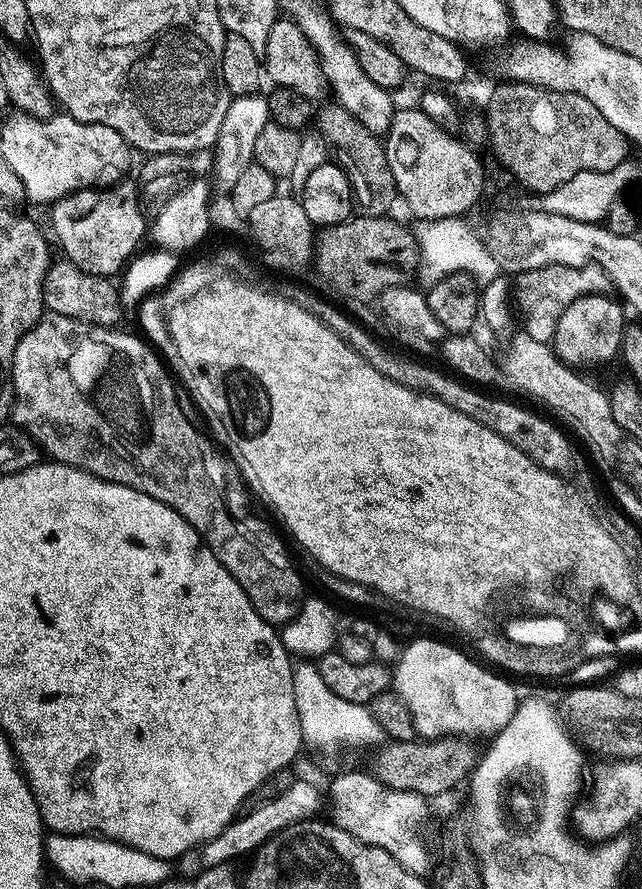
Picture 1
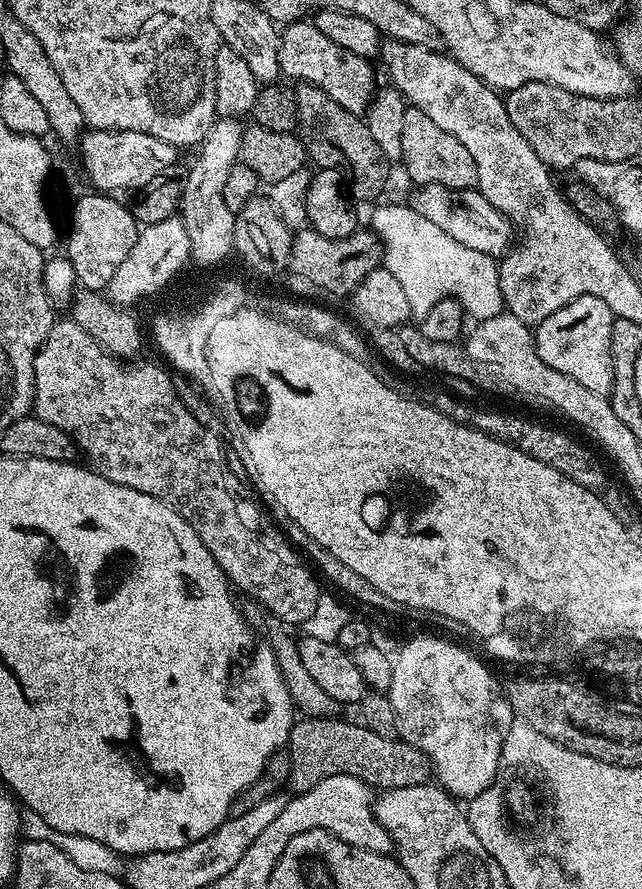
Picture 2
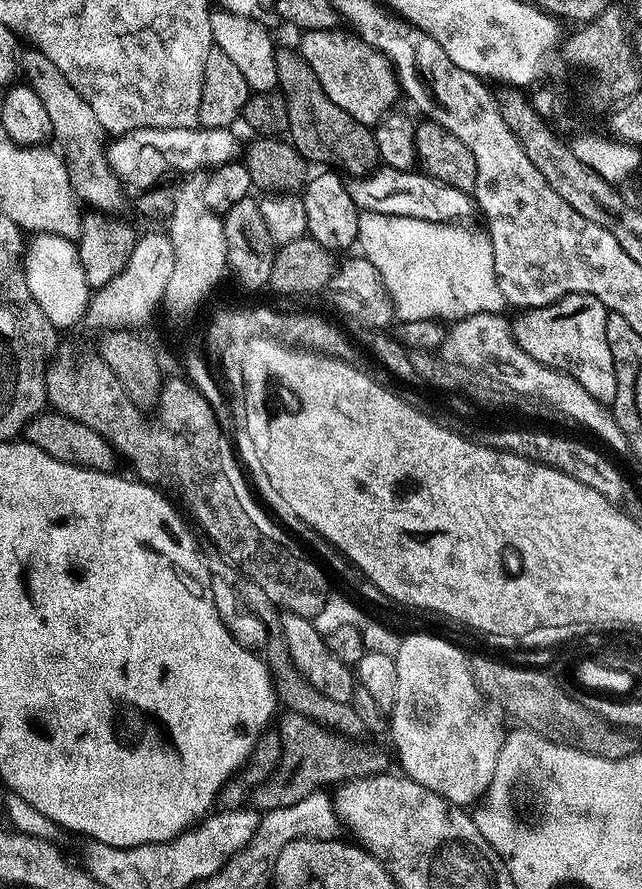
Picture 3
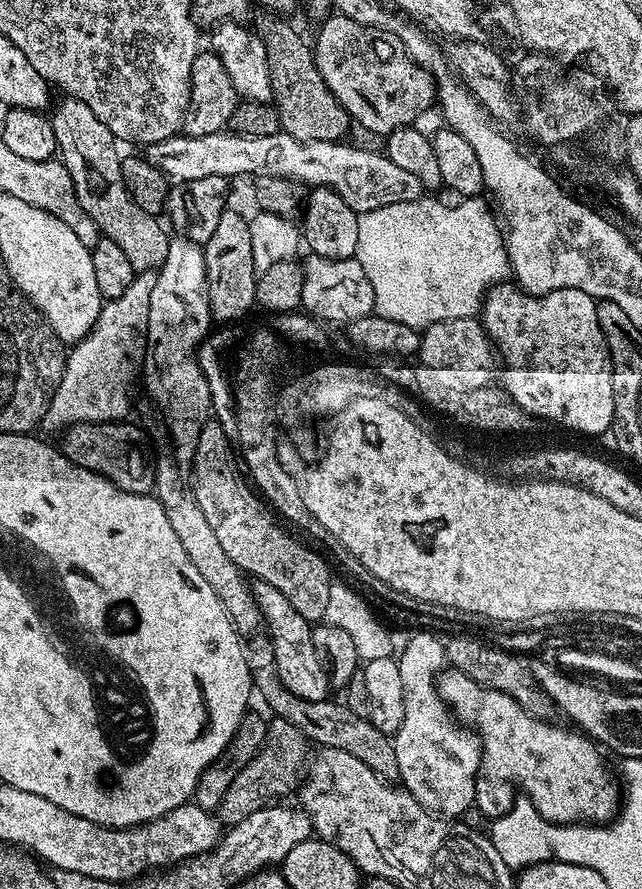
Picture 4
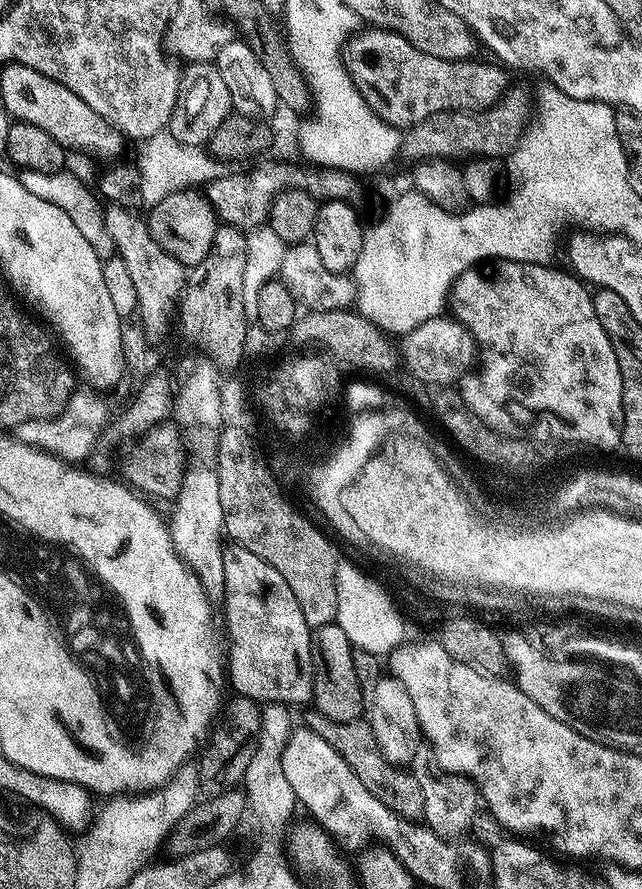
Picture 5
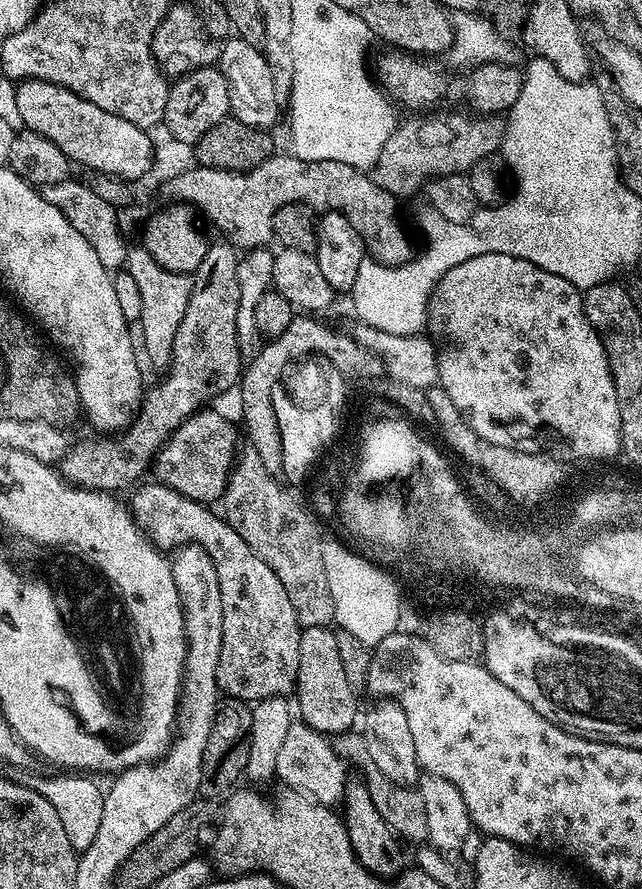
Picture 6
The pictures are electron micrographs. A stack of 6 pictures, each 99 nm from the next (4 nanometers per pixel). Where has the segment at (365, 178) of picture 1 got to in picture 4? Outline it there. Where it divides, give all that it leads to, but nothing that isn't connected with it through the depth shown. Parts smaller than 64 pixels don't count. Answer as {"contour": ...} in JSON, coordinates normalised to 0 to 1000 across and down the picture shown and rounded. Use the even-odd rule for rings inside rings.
{"contour":[[[416,11],[396,26],[396,34],[411,45],[414,70],[421,70],[422,116],[430,118],[436,129],[436,143],[445,151],[470,160],[530,160],[537,156],[545,132],[537,121],[520,110],[514,97],[502,88],[492,73],[488,51],[480,49],[461,37],[444,19]]]}

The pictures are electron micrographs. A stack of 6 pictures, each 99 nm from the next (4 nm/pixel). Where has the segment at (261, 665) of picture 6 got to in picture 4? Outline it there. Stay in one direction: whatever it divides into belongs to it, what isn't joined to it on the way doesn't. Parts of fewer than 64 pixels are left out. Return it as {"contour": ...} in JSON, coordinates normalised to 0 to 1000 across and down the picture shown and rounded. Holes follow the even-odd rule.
{"contour":[[[399,652],[391,658],[389,670],[396,679],[399,675],[399,684],[405,687],[419,713],[424,714],[424,738],[430,741],[427,750],[433,763],[449,774],[449,778],[464,785],[477,785],[483,790],[512,786],[511,759],[502,745],[495,745],[495,731],[489,731],[486,721],[488,703],[477,695],[470,695],[470,691],[464,691],[458,682],[452,682],[450,675],[435,664],[427,664],[427,659],[414,655]]]}

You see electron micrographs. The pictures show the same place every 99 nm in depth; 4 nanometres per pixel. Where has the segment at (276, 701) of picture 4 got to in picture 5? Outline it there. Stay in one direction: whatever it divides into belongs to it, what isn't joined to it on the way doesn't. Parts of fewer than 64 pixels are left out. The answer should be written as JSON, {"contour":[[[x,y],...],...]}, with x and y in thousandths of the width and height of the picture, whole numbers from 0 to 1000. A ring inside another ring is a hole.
{"contour":[[[481,799],[475,803],[470,814],[472,818],[489,821],[489,826],[495,826],[495,830],[508,830],[508,835],[514,835],[514,839],[520,839],[520,844],[526,844],[526,848],[533,848],[533,853],[545,862],[545,866],[551,866],[551,871],[558,871],[564,884],[570,884],[570,889],[576,889],[576,893],[583,893],[583,898],[589,898],[589,902],[595,902],[631,922],[653,924],[659,919],[657,884],[651,884],[651,875],[634,863],[611,859],[593,848],[572,809],[516,810],[498,801]]]}

